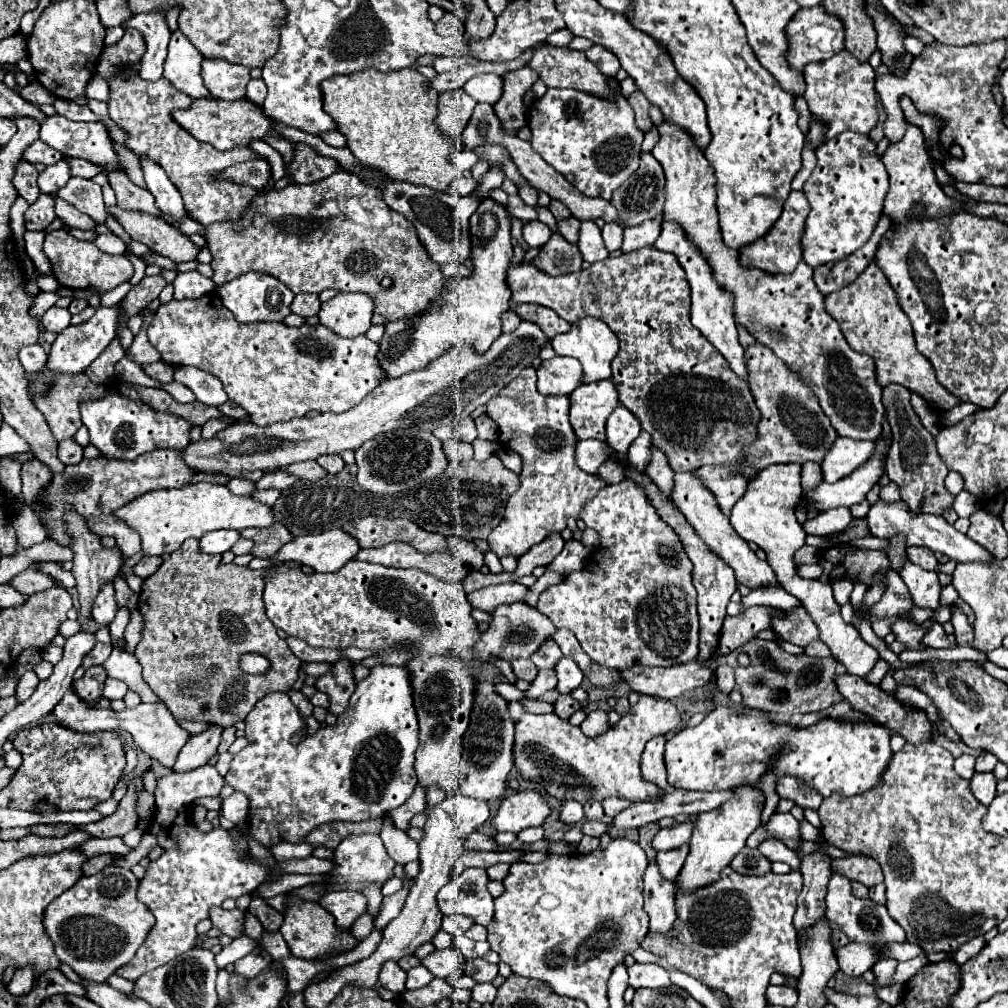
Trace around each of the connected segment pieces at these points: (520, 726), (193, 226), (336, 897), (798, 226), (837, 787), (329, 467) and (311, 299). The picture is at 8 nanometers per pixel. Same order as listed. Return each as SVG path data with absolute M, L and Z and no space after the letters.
M640 697L616 727L594 739L588 739L578 727L560 719L556 713L524 713L516 723L514 763L526 781L538 781L548 795L560 801L574 799L586 803L588 799L602 801L610 795L626 797L630 803L650 801L664 793L658 787L652 787L652 783L644 783L640 775L640 755L652 737L670 733L678 725L678 709L670 701L652 697Z
M184 219L184 223L180 223L180 233L184 233L184 235L200 233L200 235L204 237L204 235L206 235L206 227L198 225L198 223L196 223L196 221L192 221L192 219Z
M340 891L340 893L328 893L320 899L320 905L324 905L328 911L332 911L336 919L336 927L340 931L348 931L352 923L366 913L366 897L362 893L350 893L350 891Z
M792 191L790 197L784 203L784 211L782 211L780 219L772 225L772 229L764 237L756 239L756 243L748 243L748 245L738 249L740 265L744 265L748 269L760 269L760 271L770 273L770 275L792 273L802 259L802 255L800 255L800 235L804 233L806 215L808 215L808 201L806 201L804 193L802 191Z
M716 707L700 725L682 729L666 741L664 763L672 787L718 791L756 785L760 775L768 771L768 759L776 751L782 751L782 755L774 767L774 775L798 777L812 785L822 797L830 797L832 793L860 795L870 791L880 785L882 775L888 769L892 757L890 731L878 723L840 723L834 719L820 719L812 727L792 729L768 721L762 711L742 711L744 713L730 707Z
M324 455L324 457L320 457L320 459L316 459L318 461L318 465L320 467L324 467L328 473L336 473L336 471L342 471L342 467L344 467L344 461L342 461L342 457L340 455Z
M300 293L300 295L294 297L292 313L302 315L302 317L312 317L312 315L318 315L318 311L320 311L320 299L318 299L318 295Z

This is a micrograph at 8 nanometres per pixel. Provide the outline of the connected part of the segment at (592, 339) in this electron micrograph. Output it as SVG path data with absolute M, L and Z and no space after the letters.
M584 317L578 323L574 323L568 333L556 335L552 339L552 347L554 347L556 355L568 355L568 357L574 357L582 363L582 371L584 371L582 385L586 385L586 383L594 383L600 379L610 379L610 363L616 357L618 339L616 339L616 335L612 335L610 327L604 325L602 321L592 319L592 317Z

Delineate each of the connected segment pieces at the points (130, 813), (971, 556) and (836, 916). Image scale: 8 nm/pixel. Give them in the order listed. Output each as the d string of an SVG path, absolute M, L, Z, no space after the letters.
M142 777L134 779L132 785L128 787L128 793L120 801L120 807L114 815L104 817L98 823L88 823L88 825L78 825L76 829L86 831L90 837L96 839L108 839L108 837L122 837L130 829L136 827L136 797L138 789L142 789Z
M878 501L874 507L870 507L870 515L866 515L866 521L868 521L870 535L874 535L878 539L888 539L888 535L902 533L902 535L906 535L908 545L924 545L924 547L938 551L942 555L948 555L950 559L956 559L956 561L984 561L984 563L994 561L992 555L988 555L988 551L984 551L984 547L976 547L976 543L972 543L972 539L968 539L968 535L958 533L944 517L912 515L912 511L908 511L908 507L904 507L902 501L898 501L898 503Z
M832 873L832 877L830 877L828 895L826 895L826 907L828 907L826 909L826 919L830 919L832 923L840 925L852 941L864 941L864 943L872 943L872 945L884 947L888 943L894 943L894 941L900 943L900 941L906 939L904 929L888 915L886 907L870 903L870 899L856 899L852 895L852 889L850 889L850 879L840 875L840 873Z

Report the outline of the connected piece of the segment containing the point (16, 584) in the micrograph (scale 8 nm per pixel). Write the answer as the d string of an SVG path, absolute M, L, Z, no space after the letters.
M28 567L26 571L18 573L14 579L10 579L10 583L16 591L20 591L22 595L32 595L32 593L38 593L38 591L44 591L48 587L54 587L56 581L42 573L42 571L36 571L34 567Z

